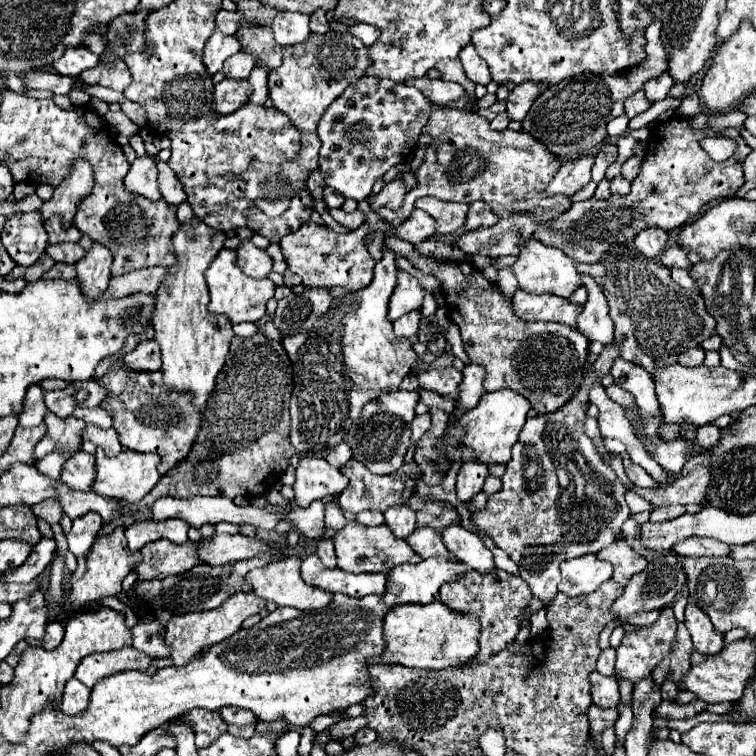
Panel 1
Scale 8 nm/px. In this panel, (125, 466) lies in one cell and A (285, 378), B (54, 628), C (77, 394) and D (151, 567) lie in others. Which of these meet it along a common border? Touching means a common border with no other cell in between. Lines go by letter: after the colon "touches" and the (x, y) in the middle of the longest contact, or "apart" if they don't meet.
A: touches (151, 489)
B: apart
C: apart
D: apart

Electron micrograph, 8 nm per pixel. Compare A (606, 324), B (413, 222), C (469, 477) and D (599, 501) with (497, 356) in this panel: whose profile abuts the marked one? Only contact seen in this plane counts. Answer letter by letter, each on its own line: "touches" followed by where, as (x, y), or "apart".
A: touches (583, 334)
B: touches (403, 239)
C: apart
D: touches (567, 401)

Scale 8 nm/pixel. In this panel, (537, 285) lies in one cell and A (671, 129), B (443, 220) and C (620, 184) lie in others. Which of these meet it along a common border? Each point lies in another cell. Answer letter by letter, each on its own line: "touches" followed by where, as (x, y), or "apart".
A: touches (548, 245)
B: apart
C: apart

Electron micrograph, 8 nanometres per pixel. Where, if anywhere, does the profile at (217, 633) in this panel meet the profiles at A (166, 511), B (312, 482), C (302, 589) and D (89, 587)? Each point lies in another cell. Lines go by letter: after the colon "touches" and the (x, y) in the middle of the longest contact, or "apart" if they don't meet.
A: apart
B: apart
C: touches (259, 596)
D: apart

